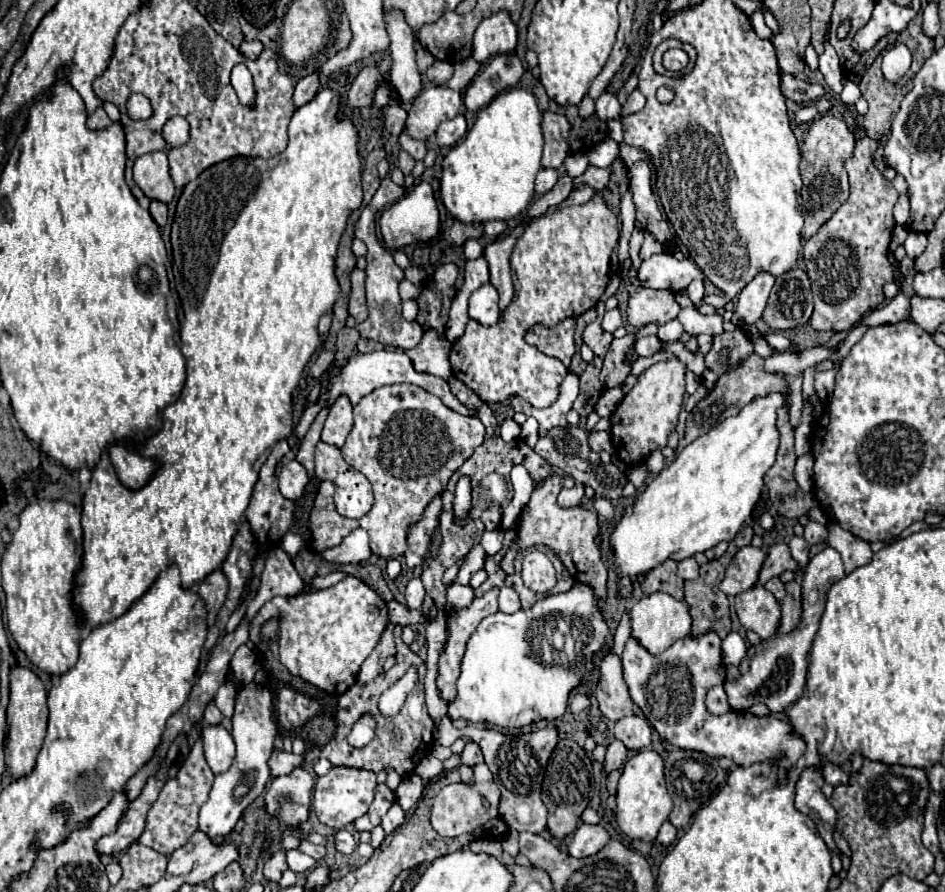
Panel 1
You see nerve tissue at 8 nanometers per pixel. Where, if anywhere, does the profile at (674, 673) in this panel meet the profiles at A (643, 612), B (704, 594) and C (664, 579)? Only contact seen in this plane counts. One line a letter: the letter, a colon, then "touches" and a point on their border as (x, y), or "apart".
A: touches (660, 652)
B: touches (705, 633)
C: apart

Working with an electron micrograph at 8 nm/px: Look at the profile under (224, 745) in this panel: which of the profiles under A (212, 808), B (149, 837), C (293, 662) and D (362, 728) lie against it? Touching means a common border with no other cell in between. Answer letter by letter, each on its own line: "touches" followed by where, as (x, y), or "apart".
A: touches (234, 755)
B: touches (204, 756)
C: apart
D: apart

